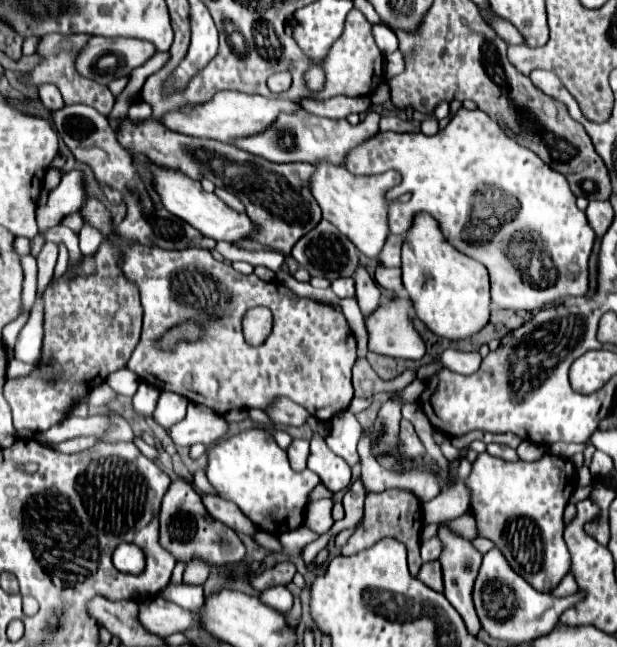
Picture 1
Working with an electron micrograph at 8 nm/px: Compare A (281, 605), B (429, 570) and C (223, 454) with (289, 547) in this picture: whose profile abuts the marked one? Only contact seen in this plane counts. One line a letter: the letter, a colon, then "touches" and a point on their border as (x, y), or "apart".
A: apart
B: apart
C: touches (292, 529)

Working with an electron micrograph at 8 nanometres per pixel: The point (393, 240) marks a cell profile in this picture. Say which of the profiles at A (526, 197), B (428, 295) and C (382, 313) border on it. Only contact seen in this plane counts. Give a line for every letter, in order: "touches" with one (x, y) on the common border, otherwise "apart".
A: touches (397, 233)
B: touches (401, 250)
C: apart

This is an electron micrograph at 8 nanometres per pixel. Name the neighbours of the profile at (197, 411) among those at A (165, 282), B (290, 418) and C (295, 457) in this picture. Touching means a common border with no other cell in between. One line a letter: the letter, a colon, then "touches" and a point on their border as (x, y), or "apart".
A: touches (207, 407)
B: apart
C: apart

